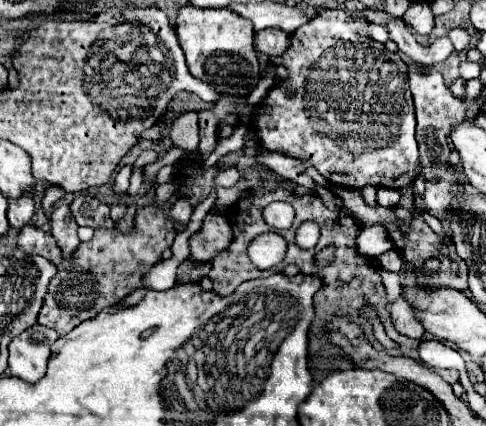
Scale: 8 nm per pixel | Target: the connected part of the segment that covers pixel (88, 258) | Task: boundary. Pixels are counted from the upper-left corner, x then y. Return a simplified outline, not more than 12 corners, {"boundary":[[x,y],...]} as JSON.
{"boundary":[[156,206],[132,234],[94,230],[64,268],[52,234],[32,224],[18,246],[58,266],[38,324],[66,336],[118,304],[172,246]]}

